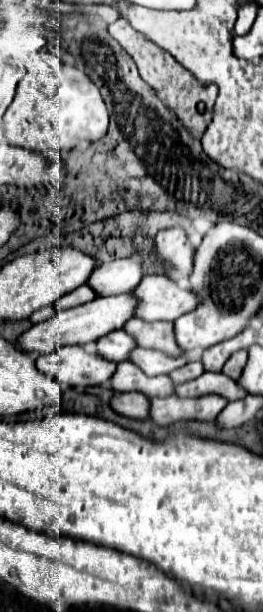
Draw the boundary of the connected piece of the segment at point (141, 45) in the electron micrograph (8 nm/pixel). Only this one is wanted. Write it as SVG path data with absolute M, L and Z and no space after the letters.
M120 16L114 24L108 26L108 32L124 48L124 52L128 56L132 56L142 80L146 84L150 84L150 88L154 88L158 98L170 108L170 112L174 112L174 116L182 122L182 126L194 138L200 138L212 120L212 106L214 106L214 100L218 96L218 88L214 84L198 82L194 78L194 74L188 72L186 68L182 68L182 64L178 64L166 50L158 48L152 40L148 40L146 36L136 32L126 18Z

